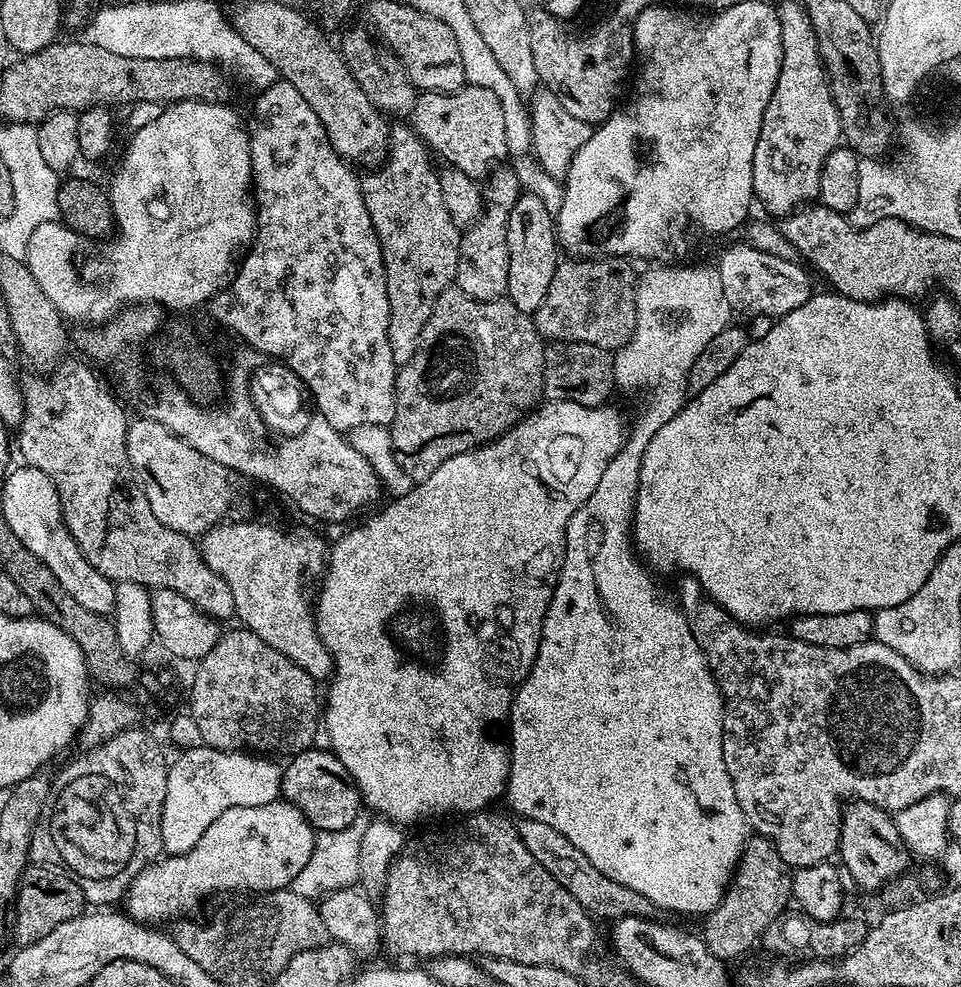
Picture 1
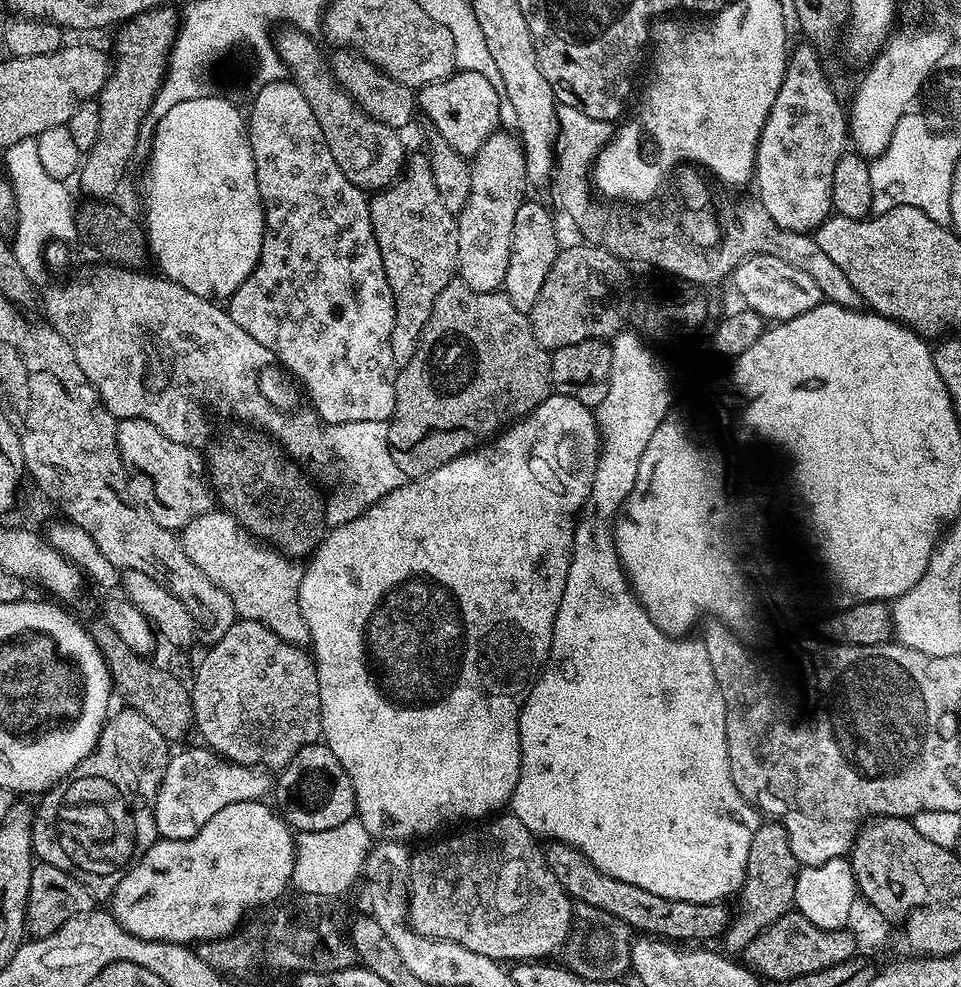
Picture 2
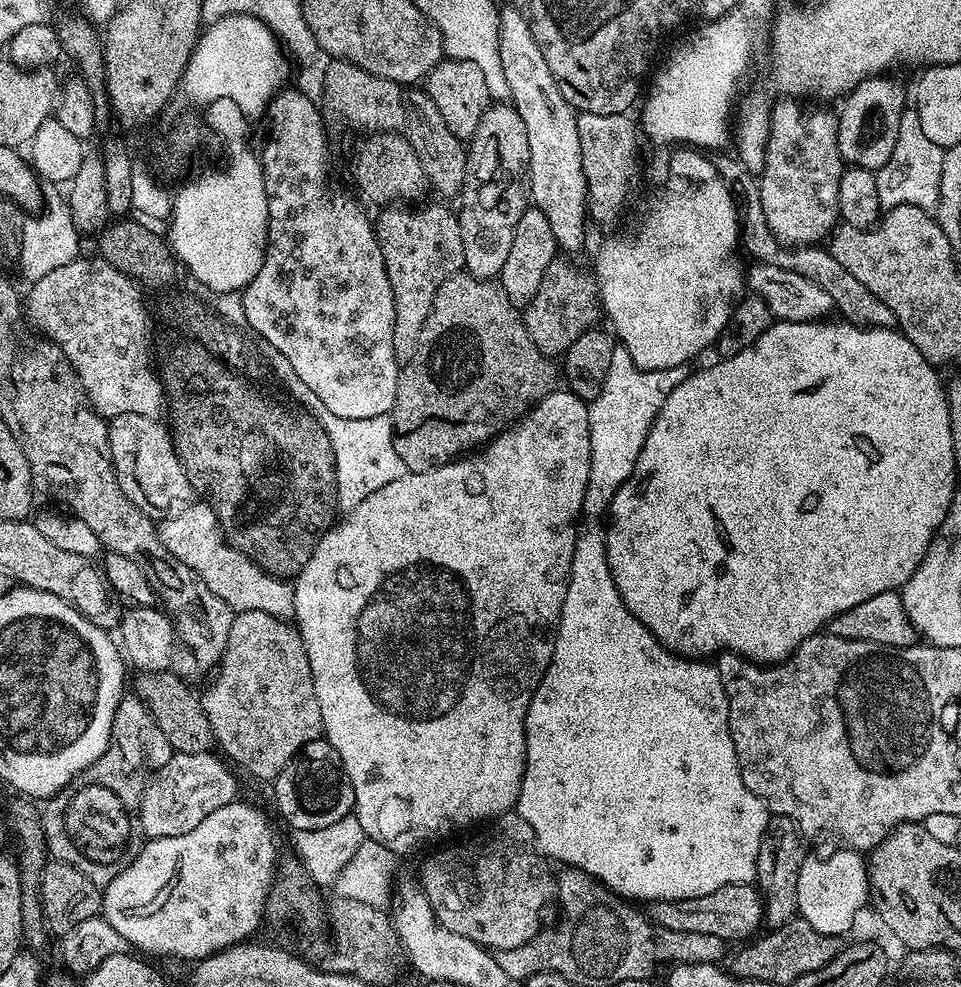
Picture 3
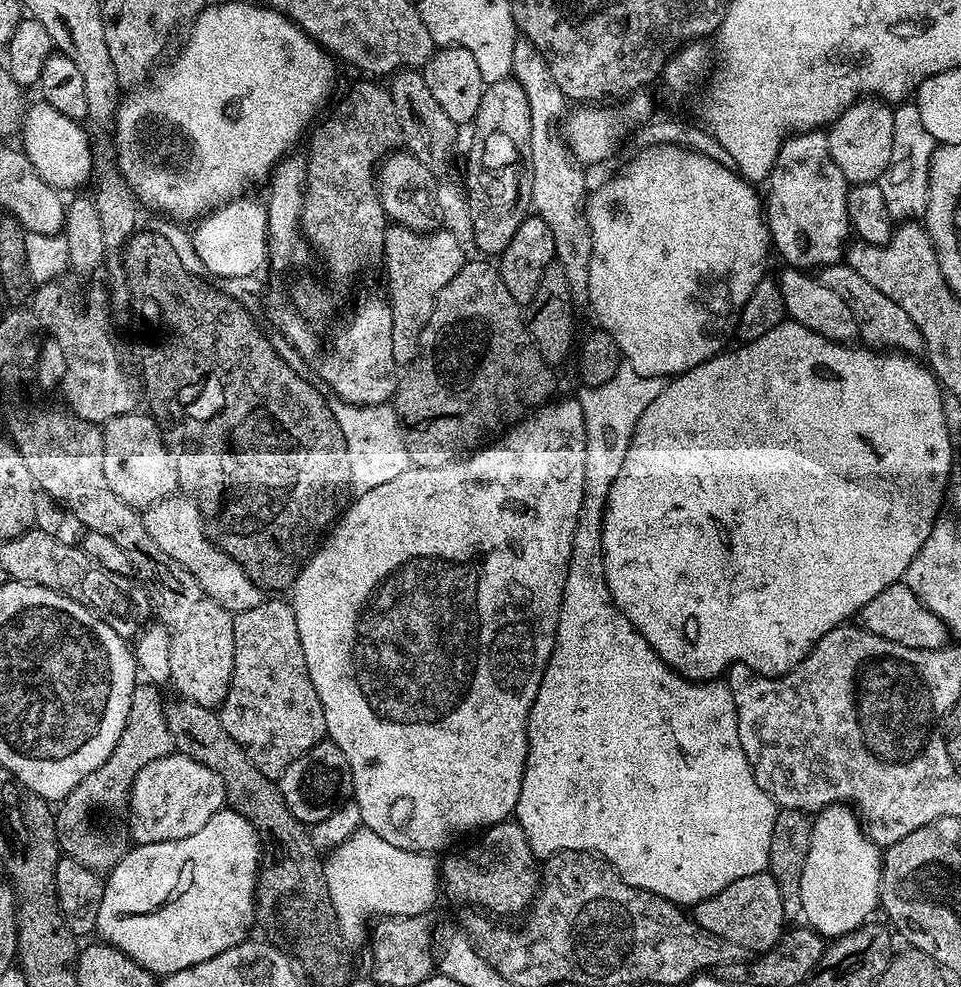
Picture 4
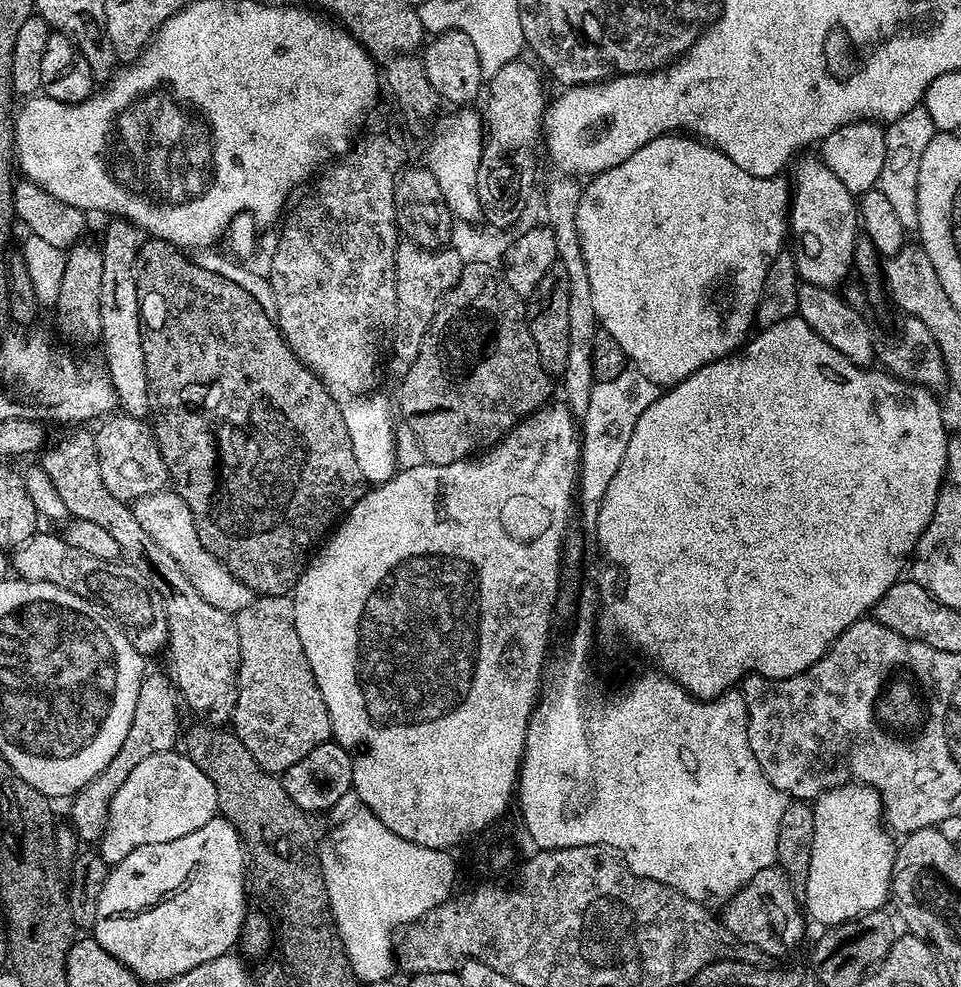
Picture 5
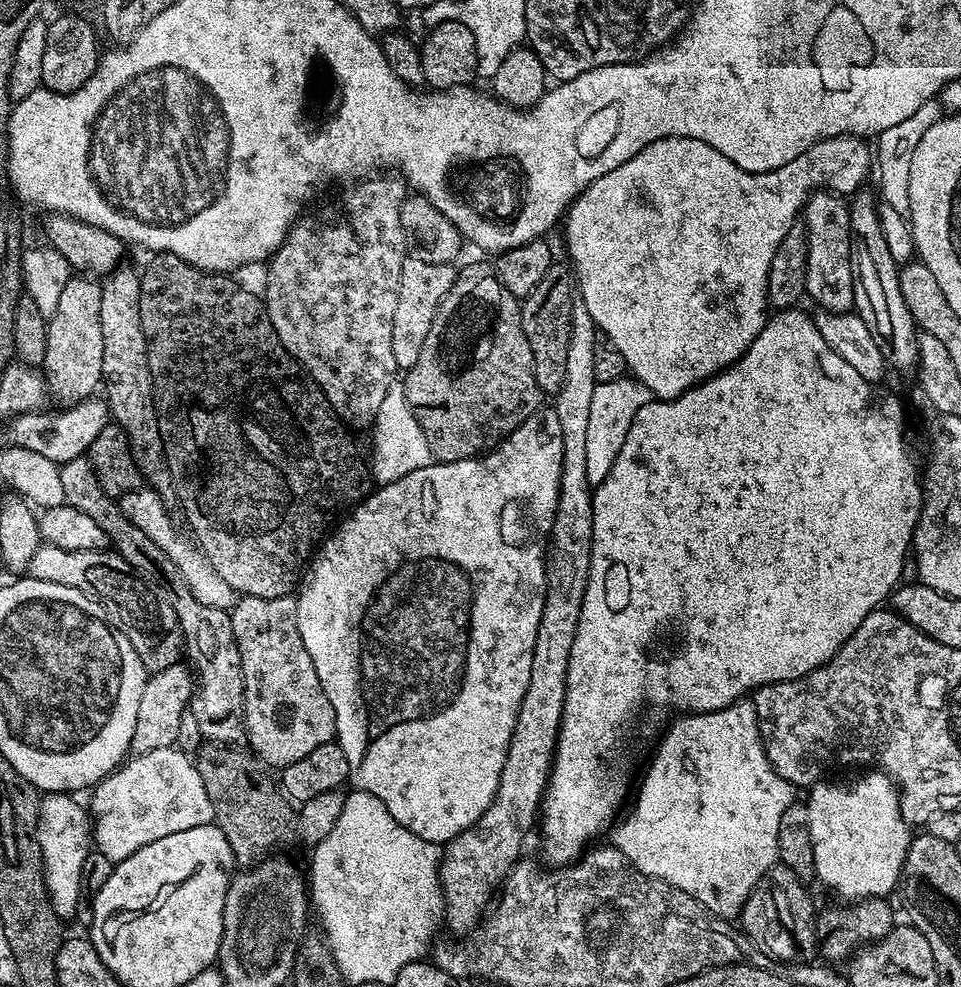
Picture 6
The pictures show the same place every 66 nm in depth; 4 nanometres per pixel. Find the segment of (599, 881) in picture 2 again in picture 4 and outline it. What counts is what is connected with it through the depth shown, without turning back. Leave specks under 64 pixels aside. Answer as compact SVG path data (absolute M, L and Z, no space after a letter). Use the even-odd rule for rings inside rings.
M767 870L730 882L718 894L695 904L690 915L704 930L710 930L710 934L734 942L734 946L746 946L750 954L768 952L786 931L780 887Z

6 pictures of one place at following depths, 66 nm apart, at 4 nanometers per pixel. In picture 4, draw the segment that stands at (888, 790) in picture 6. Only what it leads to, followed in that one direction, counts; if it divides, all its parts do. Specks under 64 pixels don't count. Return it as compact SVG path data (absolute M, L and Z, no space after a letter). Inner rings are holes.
M832 804L815 815L806 866L802 866L802 916L807 927L825 938L854 931L880 903L881 849L866 835L860 817L848 804Z

